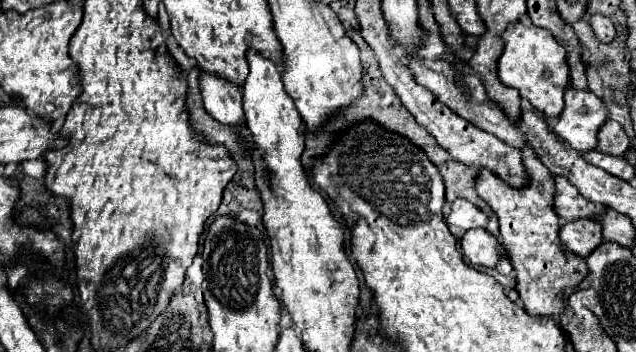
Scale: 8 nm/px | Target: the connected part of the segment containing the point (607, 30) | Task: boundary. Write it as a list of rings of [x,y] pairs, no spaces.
[[[591,16],[591,26],[593,26],[593,32],[599,42],[611,42],[617,36],[613,22],[605,16]]]

